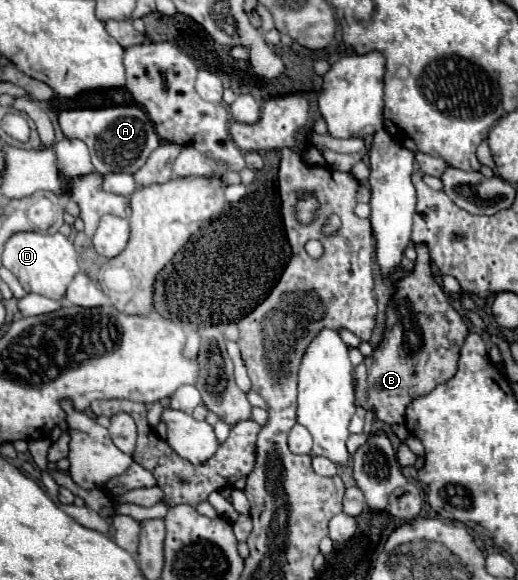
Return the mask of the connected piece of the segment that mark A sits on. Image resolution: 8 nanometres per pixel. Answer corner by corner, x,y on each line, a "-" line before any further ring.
119,105
105,109
67,109
59,111
59,125
65,137
83,139
91,151
91,161
97,171
107,173
135,173
143,167
153,149
161,145
159,135
149,115
139,105

